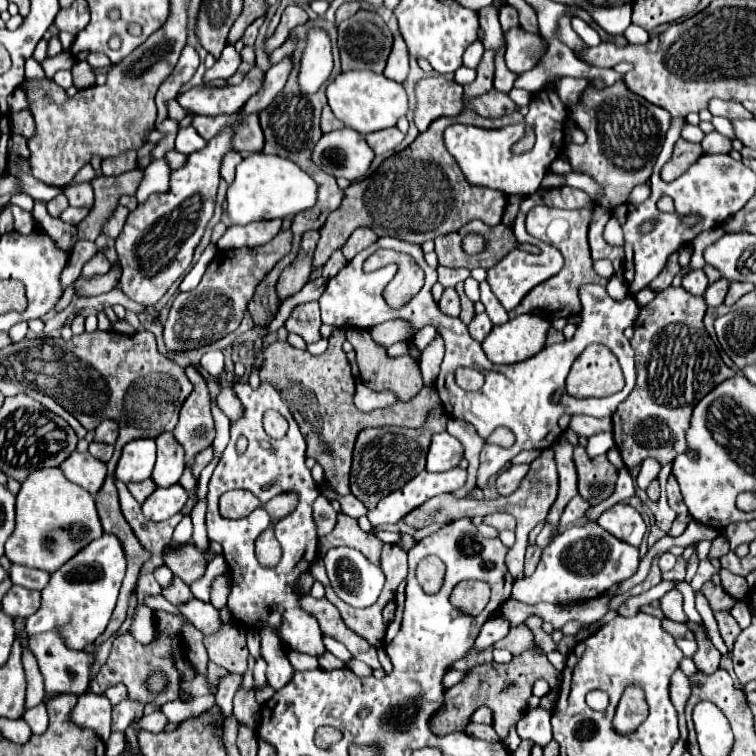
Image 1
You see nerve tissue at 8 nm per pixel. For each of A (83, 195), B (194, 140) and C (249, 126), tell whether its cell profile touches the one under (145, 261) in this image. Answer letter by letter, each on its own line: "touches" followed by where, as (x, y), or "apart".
A: apart
B: touches (198, 149)
C: touches (232, 137)

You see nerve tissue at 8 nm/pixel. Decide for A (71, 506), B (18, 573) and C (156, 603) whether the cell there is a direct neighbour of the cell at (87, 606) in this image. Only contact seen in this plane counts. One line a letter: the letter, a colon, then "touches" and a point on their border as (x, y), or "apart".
A: touches (77, 553)
B: touches (46, 582)
C: apart

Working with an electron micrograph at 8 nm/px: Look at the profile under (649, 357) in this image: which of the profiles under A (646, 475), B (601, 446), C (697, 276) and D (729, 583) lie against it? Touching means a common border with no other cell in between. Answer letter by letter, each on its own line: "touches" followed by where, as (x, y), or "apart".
A: touches (653, 460)
B: touches (613, 438)
C: touches (691, 293)
D: apart

